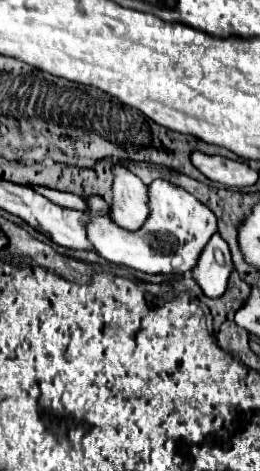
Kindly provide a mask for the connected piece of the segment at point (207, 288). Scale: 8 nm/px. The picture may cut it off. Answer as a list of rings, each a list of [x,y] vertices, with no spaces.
[[[216,233],[204,247],[200,261],[192,273],[208,297],[220,297],[228,287],[228,277],[232,271],[234,263],[230,249],[226,241]]]

